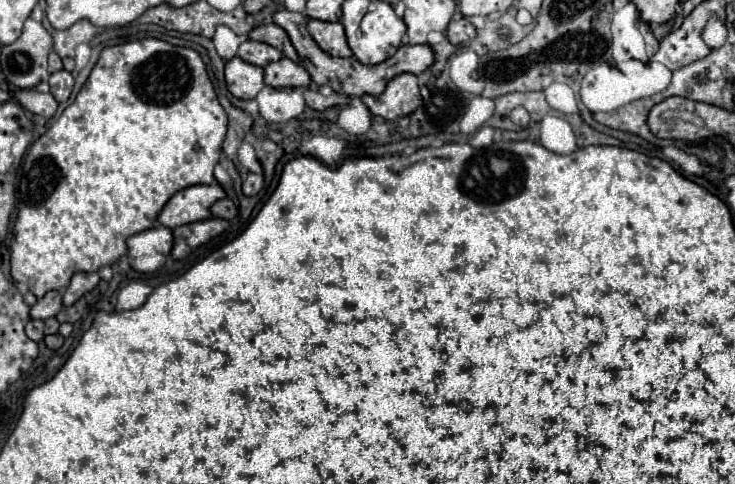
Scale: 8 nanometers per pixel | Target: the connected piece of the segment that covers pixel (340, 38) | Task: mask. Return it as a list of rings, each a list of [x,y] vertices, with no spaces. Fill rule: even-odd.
[[[309,20],[307,24],[309,34],[319,44],[319,48],[331,56],[353,56],[351,48],[347,46],[345,30],[341,22],[321,22],[321,20]]]

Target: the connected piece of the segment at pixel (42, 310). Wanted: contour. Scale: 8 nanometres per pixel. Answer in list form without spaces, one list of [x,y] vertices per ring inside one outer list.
[[[51,290],[41,300],[37,300],[35,306],[31,306],[31,318],[35,318],[35,320],[51,318],[51,316],[55,316],[61,310],[61,306],[63,306],[61,304],[61,294]]]

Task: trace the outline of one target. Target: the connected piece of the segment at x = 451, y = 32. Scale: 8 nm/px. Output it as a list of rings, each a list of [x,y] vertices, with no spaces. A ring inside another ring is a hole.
[[[459,18],[459,20],[449,24],[447,38],[453,46],[465,46],[475,38],[475,28],[467,18]]]

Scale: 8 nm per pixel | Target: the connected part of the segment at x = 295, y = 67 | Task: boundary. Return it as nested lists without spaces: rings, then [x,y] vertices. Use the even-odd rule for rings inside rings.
[[[281,58],[265,66],[265,84],[273,88],[309,88],[309,72],[289,58]]]

